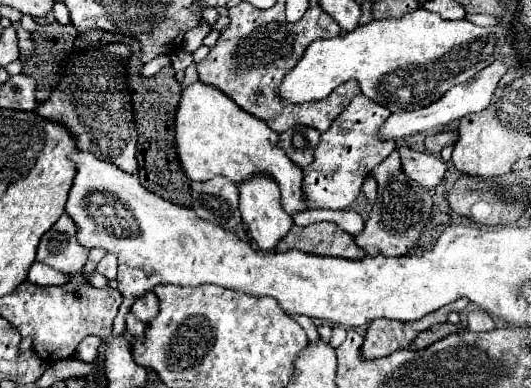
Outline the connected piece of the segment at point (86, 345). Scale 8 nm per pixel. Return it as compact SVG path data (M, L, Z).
M87 336L75 350L75 358L83 360L83 362L95 362L99 356L99 348L101 348L101 338L99 336Z

